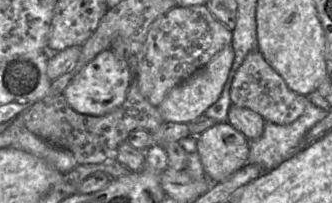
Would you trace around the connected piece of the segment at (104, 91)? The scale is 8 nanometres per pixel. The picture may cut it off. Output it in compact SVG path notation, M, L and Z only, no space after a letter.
M112 49L101 51L68 84L63 92L69 106L80 114L105 115L119 107L131 82L131 64L118 58Z

